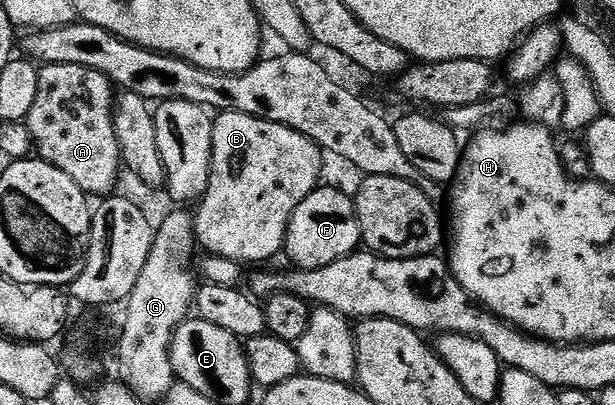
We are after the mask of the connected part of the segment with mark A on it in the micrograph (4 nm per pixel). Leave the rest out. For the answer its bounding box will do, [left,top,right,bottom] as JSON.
[26,64,122,198]

